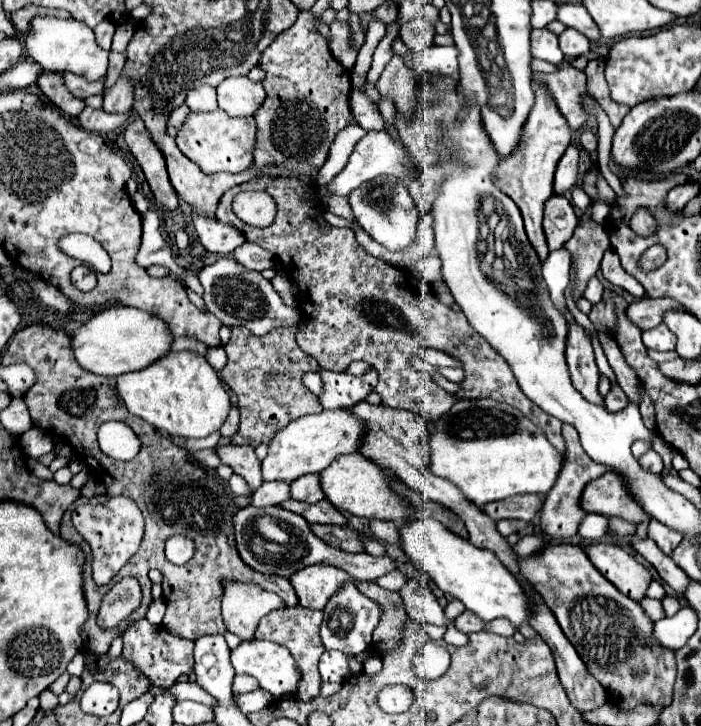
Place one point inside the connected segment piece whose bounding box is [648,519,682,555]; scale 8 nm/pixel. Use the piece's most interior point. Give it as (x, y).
(667, 539)

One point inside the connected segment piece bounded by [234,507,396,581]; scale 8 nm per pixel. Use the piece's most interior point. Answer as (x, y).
(271, 540)

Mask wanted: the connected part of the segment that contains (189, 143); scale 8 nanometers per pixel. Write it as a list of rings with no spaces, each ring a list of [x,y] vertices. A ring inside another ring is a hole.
[[[216,109],[210,113],[190,113],[176,135],[180,151],[192,159],[206,175],[212,173],[242,173],[252,165],[252,145],[256,143],[254,117],[230,117],[226,111]]]

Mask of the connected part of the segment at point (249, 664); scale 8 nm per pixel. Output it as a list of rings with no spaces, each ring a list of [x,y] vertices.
[[[250,639],[250,641],[242,641],[232,653],[230,653],[232,665],[236,675],[252,675],[258,679],[260,687],[270,691],[274,697],[292,697],[296,693],[300,675],[296,673],[296,661],[292,659],[292,655],[288,653],[288,649],[284,649],[278,643],[272,641],[260,641],[260,639]]]

